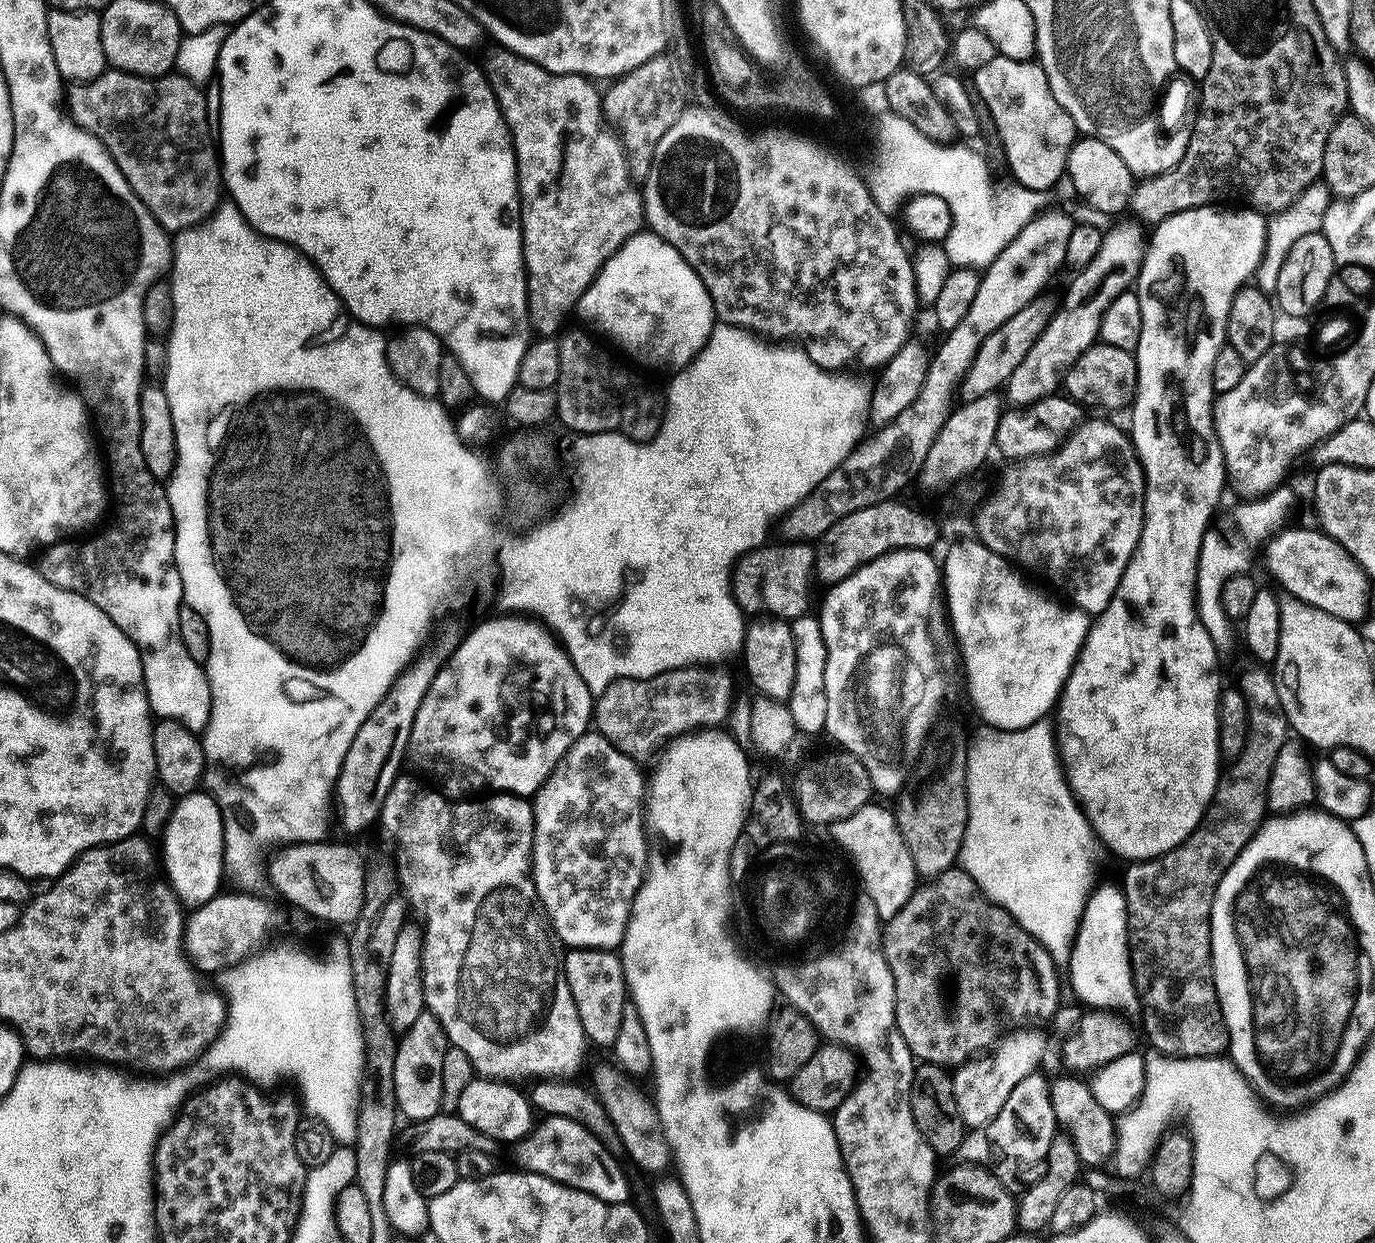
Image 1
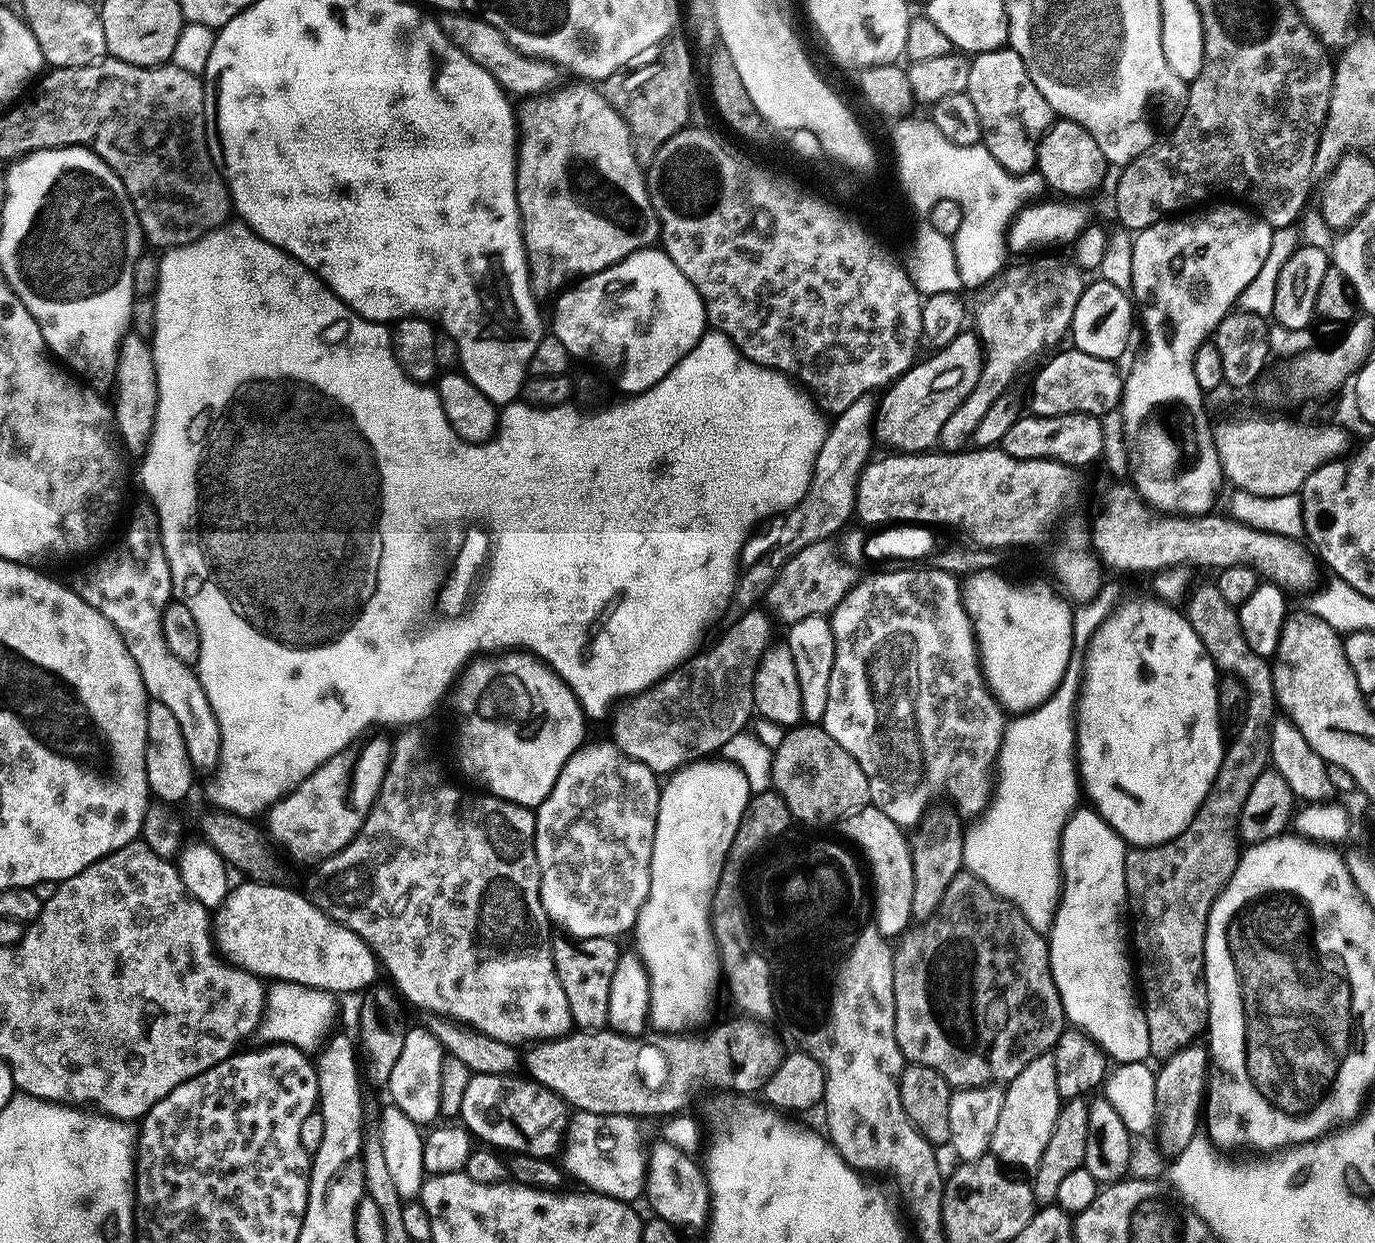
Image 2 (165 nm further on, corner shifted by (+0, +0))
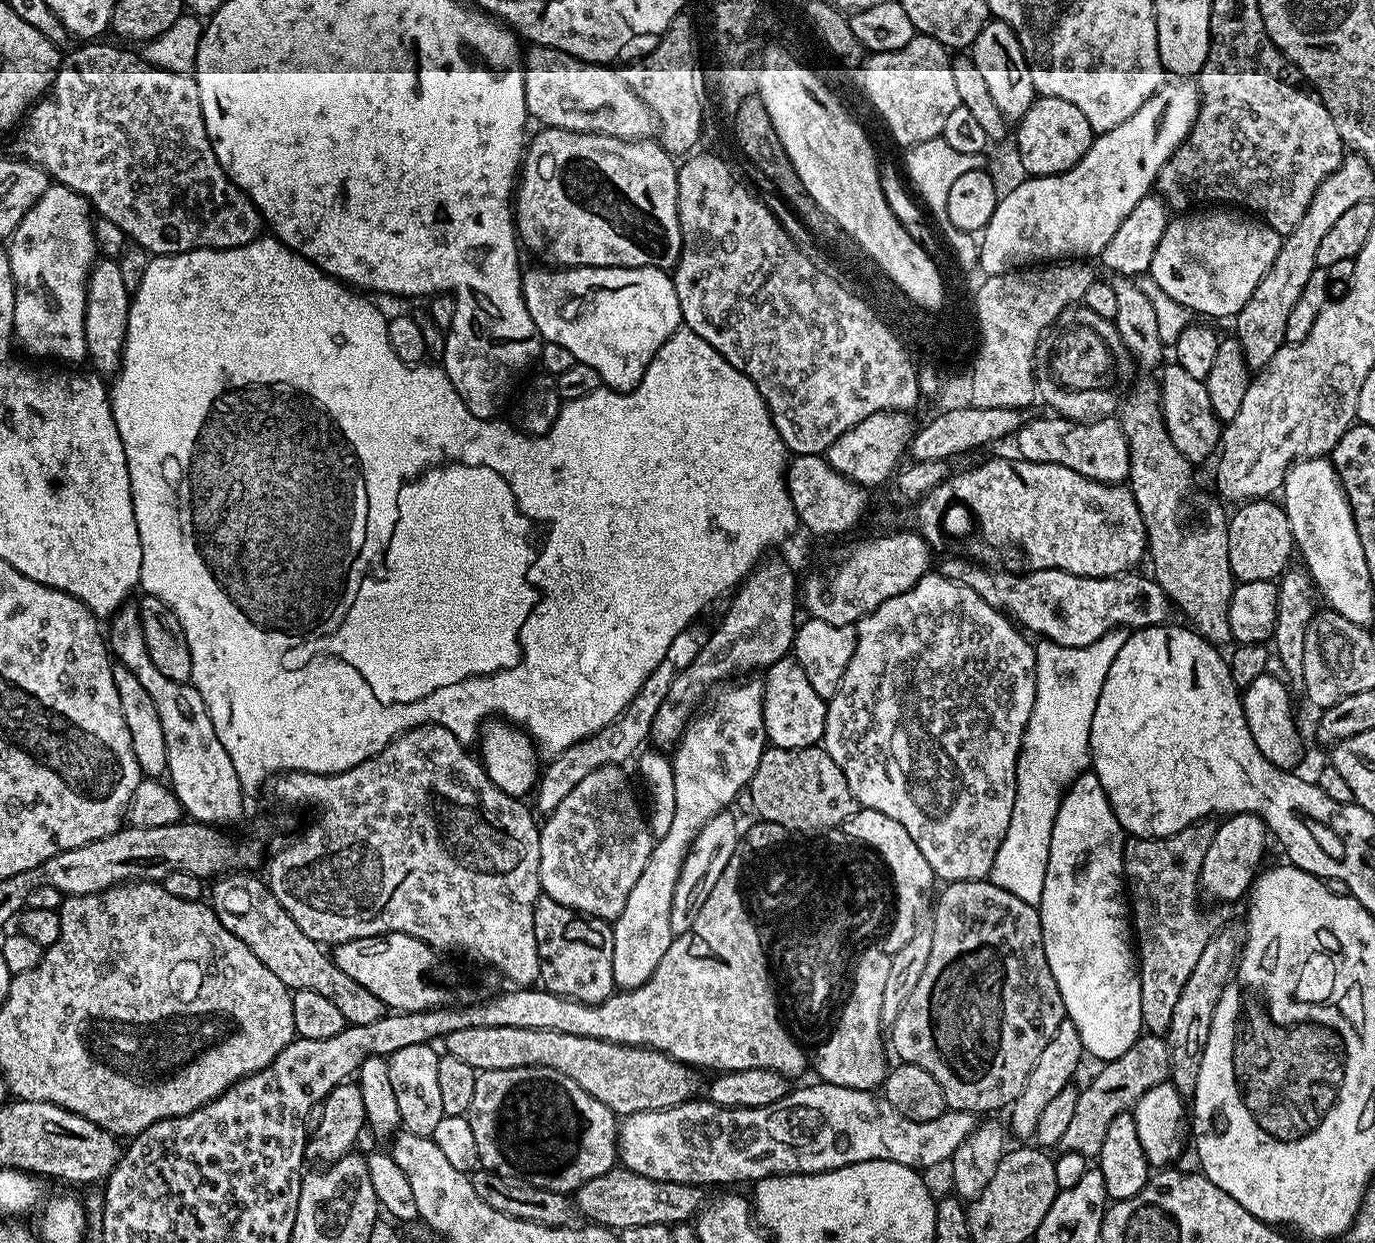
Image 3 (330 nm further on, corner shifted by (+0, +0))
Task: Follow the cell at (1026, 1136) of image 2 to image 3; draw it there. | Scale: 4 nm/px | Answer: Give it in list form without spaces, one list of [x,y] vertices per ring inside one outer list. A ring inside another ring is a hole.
[[[1064,1019],[1058,1030],[1054,1030],[1054,1038],[1046,1042],[1038,1062],[1034,1062],[1034,1070],[1030,1070],[1030,1078],[1026,1078],[1026,1086],[1022,1086],[1022,1094],[1018,1094],[1018,1098],[1010,1106],[1006,1124],[1011,1135],[1013,1132],[1016,1136],[1035,1137],[1038,1118],[1042,1118],[1042,1110],[1046,1110],[1047,1104],[1073,1083],[1072,1075],[1079,1070],[1080,1059],[1085,1059],[1085,1056],[1082,1034],[1078,1034],[1078,1026],[1074,1026],[1072,1020]]]

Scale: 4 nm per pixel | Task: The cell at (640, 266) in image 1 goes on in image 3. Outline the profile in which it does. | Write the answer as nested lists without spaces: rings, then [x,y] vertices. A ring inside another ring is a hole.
[[[536,266],[523,273],[526,310],[547,343],[561,344],[574,354],[578,364],[598,370],[600,383],[614,392],[630,392],[640,386],[648,364],[658,350],[682,326],[676,281],[662,268],[566,268],[549,270]]]

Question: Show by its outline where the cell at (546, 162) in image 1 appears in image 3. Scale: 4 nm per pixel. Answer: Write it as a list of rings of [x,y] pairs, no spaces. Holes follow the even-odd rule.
[[[561,128],[539,129],[536,137],[529,139],[526,151],[522,156],[522,167],[518,172],[518,187],[514,192],[514,223],[518,240],[537,256],[537,261],[548,266],[563,266],[566,268],[662,268],[672,270],[680,258],[682,246],[682,230],[678,222],[678,171],[677,161],[655,139],[619,140],[613,136],[603,136],[593,132],[575,132]]]

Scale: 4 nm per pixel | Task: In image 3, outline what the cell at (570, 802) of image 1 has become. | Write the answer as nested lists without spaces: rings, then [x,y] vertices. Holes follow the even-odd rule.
[[[602,766],[594,774],[586,774],[562,802],[540,824],[540,891],[554,898],[562,906],[572,908],[589,918],[614,922],[634,890],[634,882],[642,878],[646,862],[650,862],[654,837],[648,827],[648,818],[642,800],[636,797],[625,769],[620,766]]]

